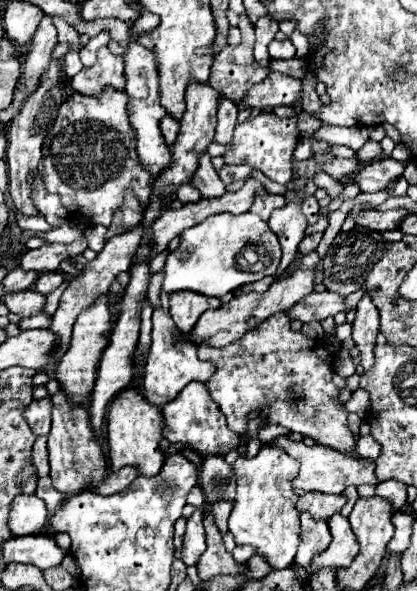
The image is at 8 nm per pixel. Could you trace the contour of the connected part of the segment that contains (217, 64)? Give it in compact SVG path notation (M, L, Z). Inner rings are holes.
M240 16L240 32L242 44L238 48L220 52L214 58L210 74L210 84L234 104L238 104L254 84L262 82L264 76L270 74L270 68L258 66L252 56L254 28L246 16Z

